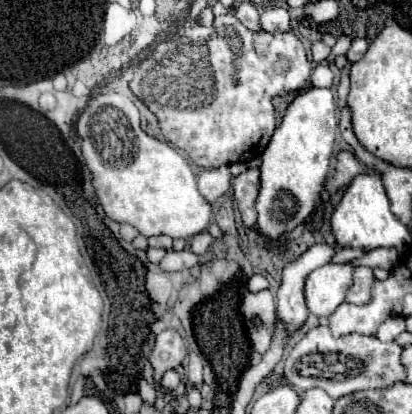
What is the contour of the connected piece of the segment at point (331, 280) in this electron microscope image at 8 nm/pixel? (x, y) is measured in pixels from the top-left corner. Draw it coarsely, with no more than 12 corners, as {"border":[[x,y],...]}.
{"border":[[327,264],[307,278],[305,300],[315,316],[345,302],[357,266]]}

